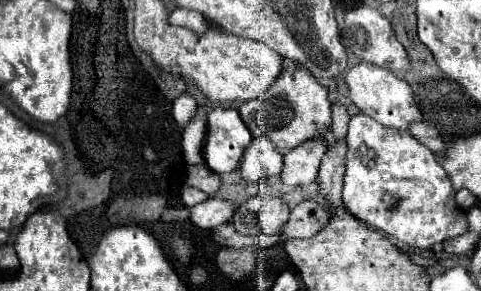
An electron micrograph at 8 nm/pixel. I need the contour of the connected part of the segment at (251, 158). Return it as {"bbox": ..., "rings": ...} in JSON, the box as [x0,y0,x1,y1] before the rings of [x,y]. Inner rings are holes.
{"bbox":[239,137,283,181],"rings":[[[253,137],[243,159],[239,161],[239,173],[245,181],[259,181],[273,175],[279,175],[283,167],[283,157],[275,151],[273,143],[263,137]]]}

